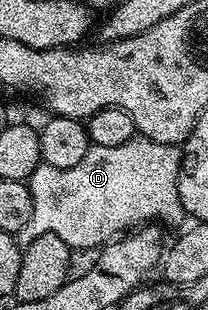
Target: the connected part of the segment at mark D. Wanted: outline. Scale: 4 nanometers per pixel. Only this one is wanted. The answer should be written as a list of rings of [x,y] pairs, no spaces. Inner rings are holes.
[[[142,135],[118,147],[91,145],[81,162],[71,168],[57,168],[40,162],[28,181],[33,197],[33,214],[29,223],[17,235],[20,246],[26,247],[39,235],[55,234],[72,250],[93,249],[106,244],[117,234],[150,223],[182,226],[187,214],[180,201],[179,175],[182,148],[157,143]]]

